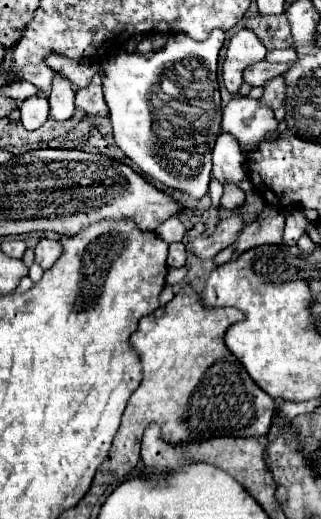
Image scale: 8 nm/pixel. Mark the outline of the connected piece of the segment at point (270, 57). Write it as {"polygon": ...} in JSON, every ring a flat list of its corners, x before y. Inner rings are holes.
{"polygon":[[270,50,266,54,268,62,296,62,296,52,294,50]]}

